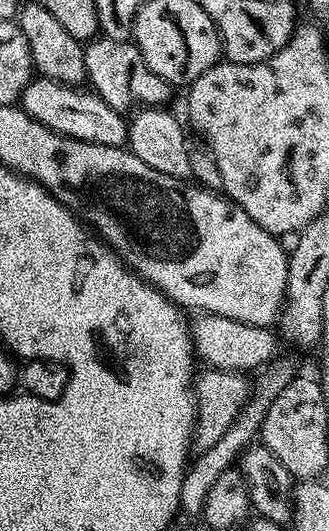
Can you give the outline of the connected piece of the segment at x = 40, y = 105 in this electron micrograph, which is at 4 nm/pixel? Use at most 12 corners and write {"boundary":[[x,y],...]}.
{"boundary":[[37,76],[27,116],[68,138],[124,147],[122,111],[92,89]]}

